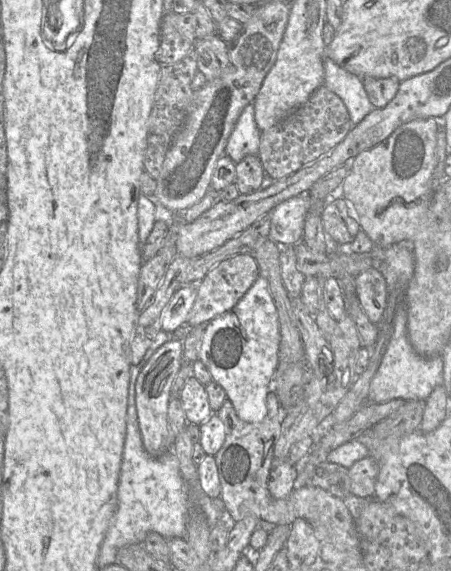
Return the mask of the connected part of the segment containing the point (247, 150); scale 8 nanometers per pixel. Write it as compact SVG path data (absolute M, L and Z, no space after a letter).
M253 103L247 105L238 118L228 139L224 155L237 164L248 155L258 155L261 131L255 122Z

